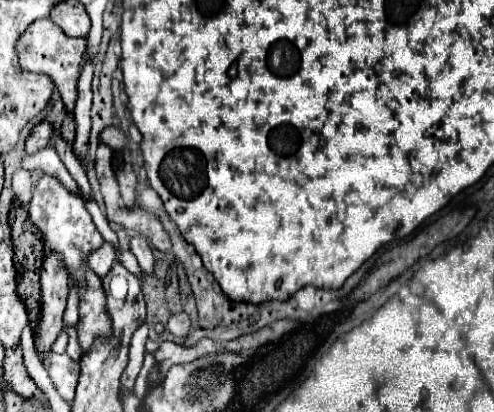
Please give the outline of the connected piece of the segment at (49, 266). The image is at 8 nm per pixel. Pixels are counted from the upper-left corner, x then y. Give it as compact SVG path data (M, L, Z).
M49 254L41 266L41 312L35 328L35 350L41 360L47 358L55 338L63 330L63 312L69 294L69 276L59 262L59 254Z

